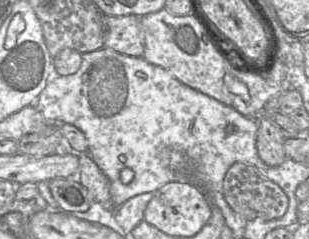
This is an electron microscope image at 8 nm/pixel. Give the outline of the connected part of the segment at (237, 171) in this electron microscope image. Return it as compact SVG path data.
M235 163L228 169L223 180L223 195L231 209L247 220L269 221L278 219L286 213L288 208L288 197L284 191L277 184L263 176L256 167L243 163Z

